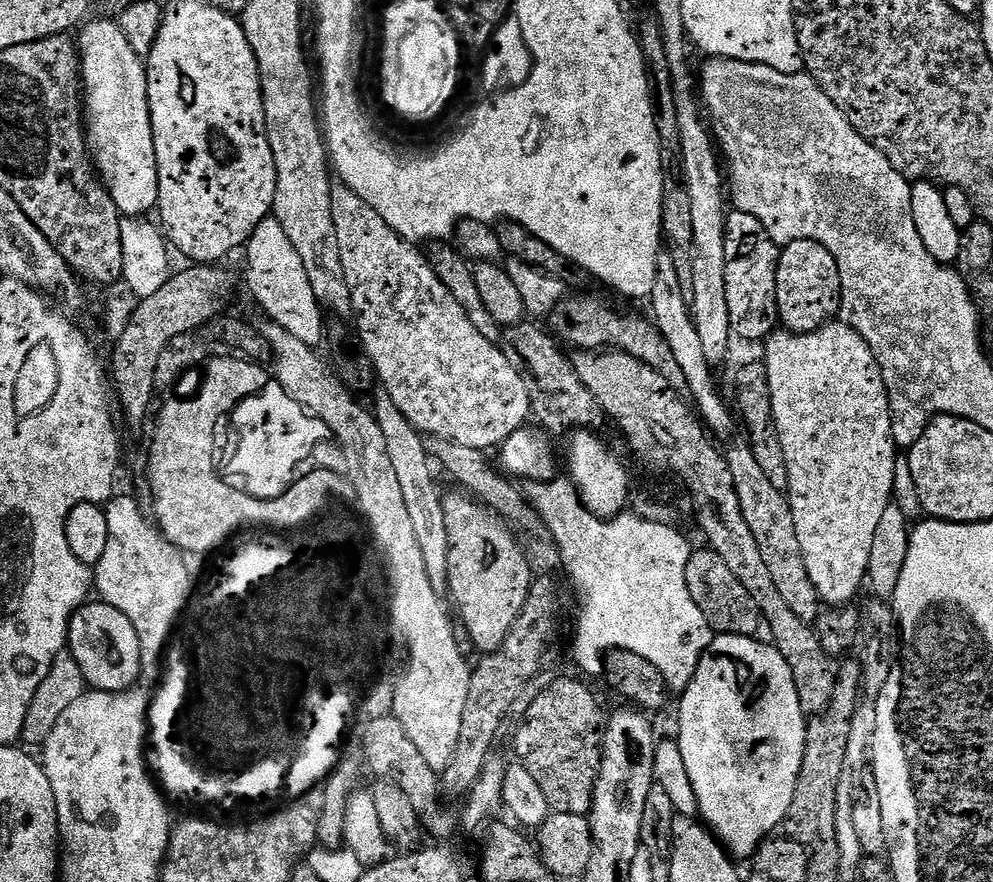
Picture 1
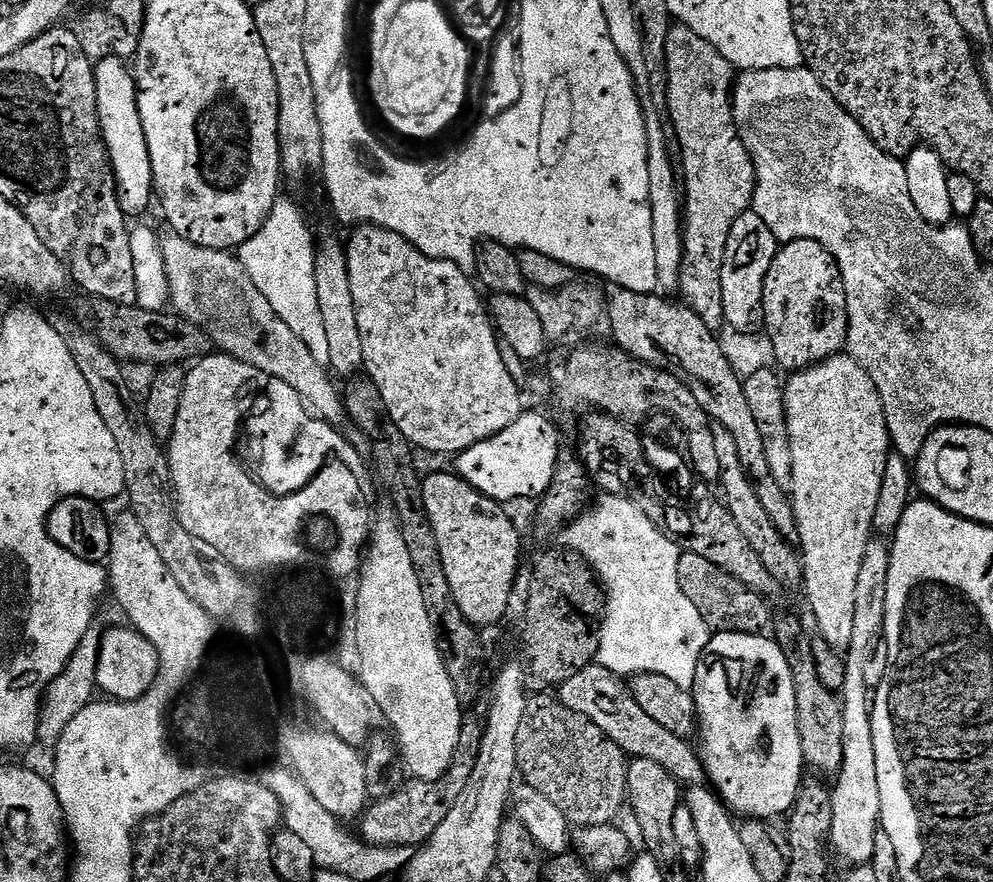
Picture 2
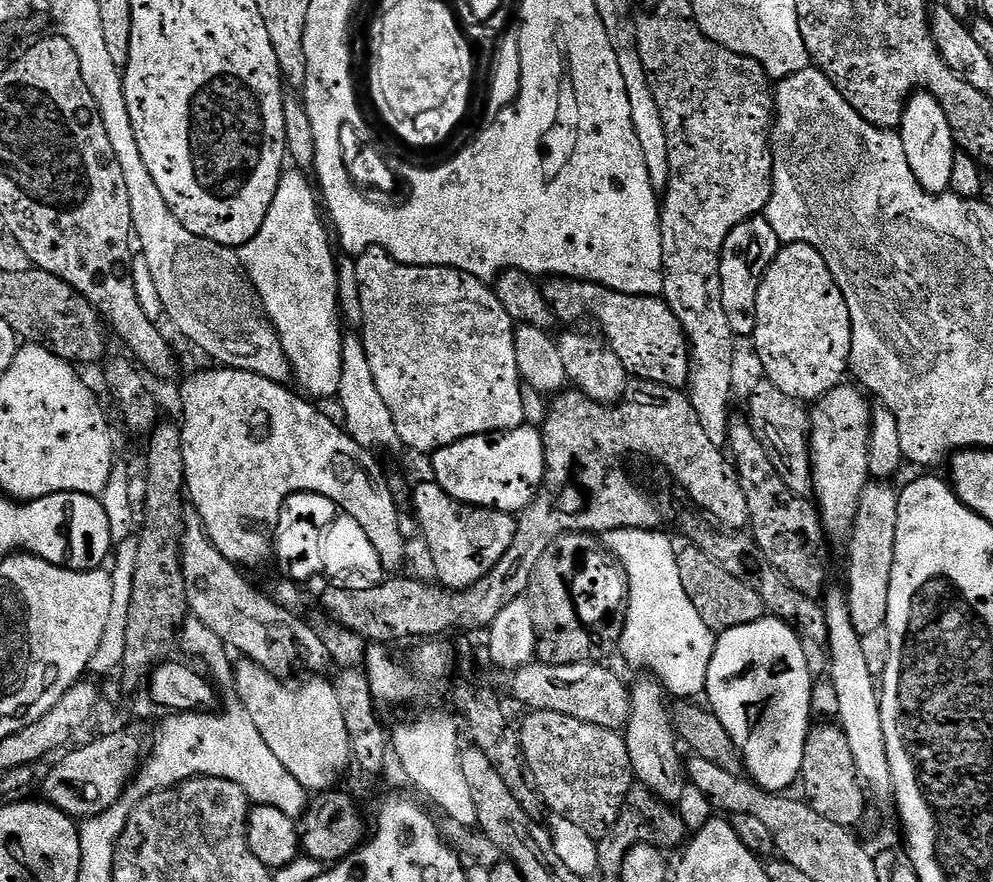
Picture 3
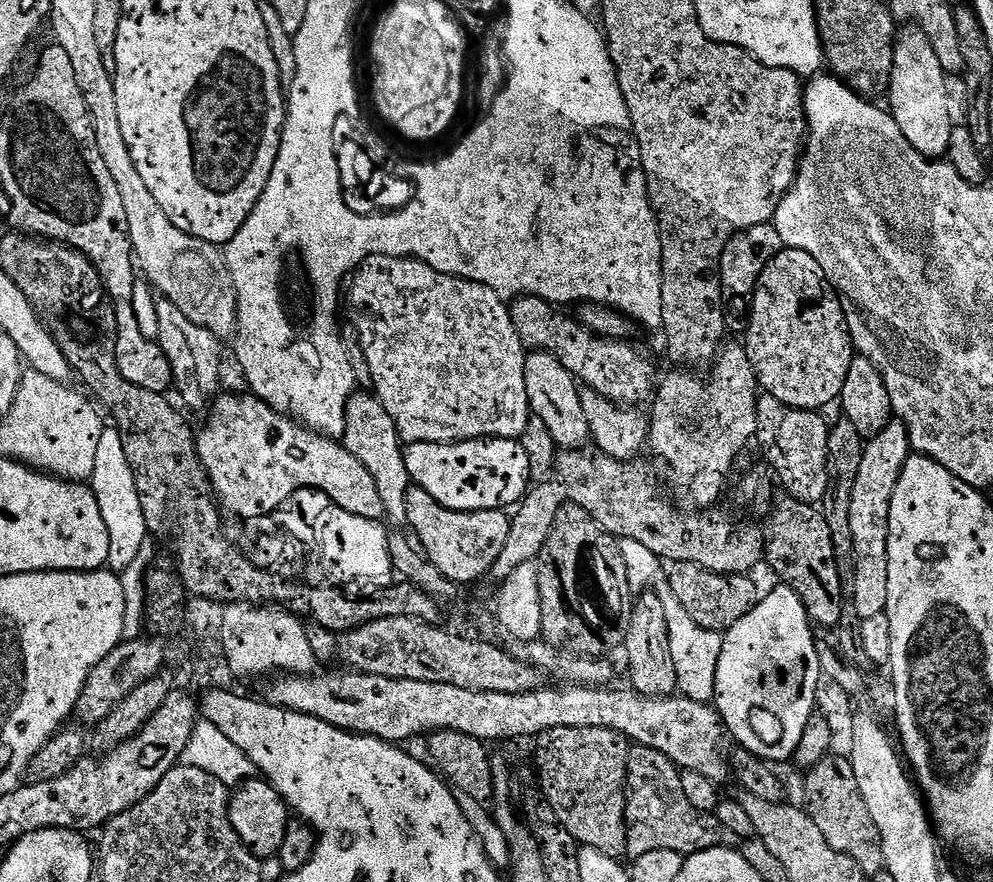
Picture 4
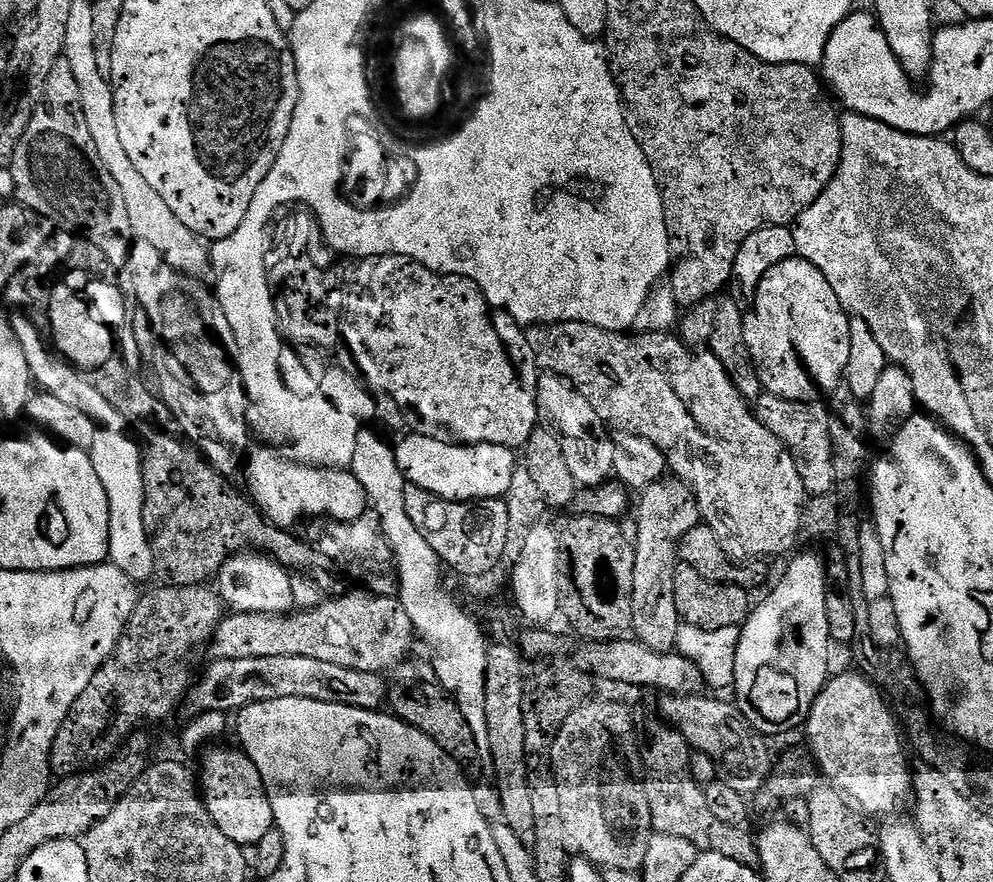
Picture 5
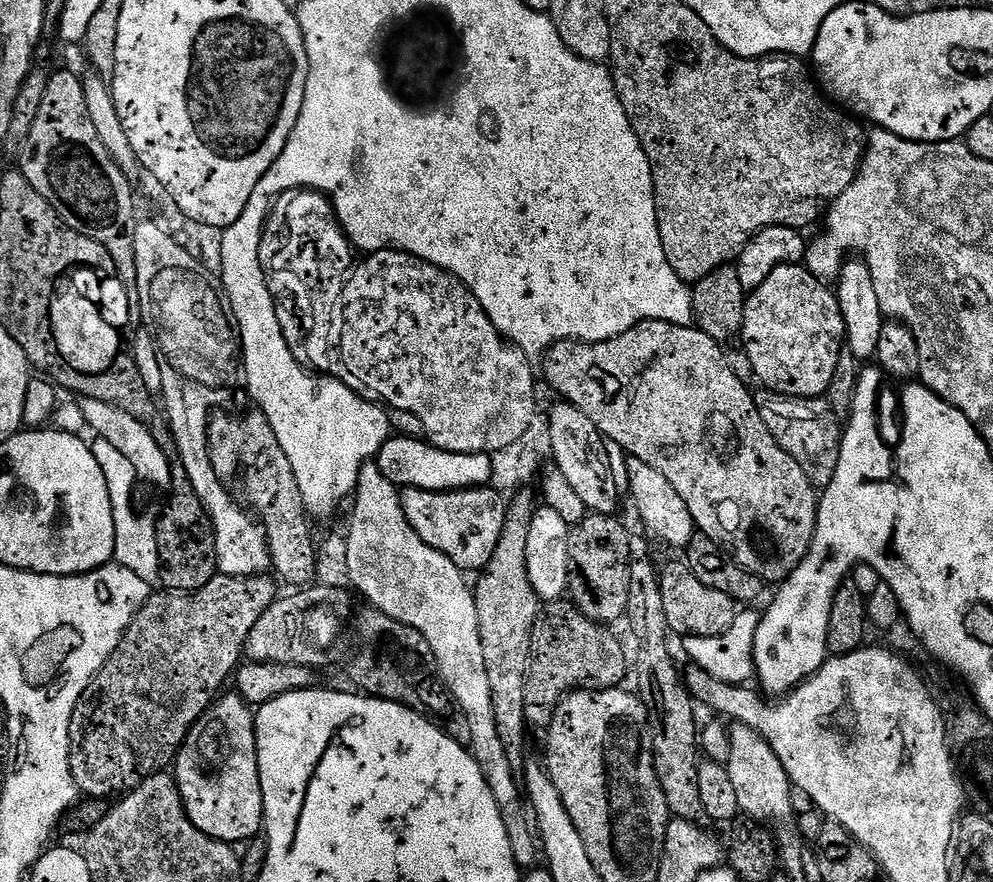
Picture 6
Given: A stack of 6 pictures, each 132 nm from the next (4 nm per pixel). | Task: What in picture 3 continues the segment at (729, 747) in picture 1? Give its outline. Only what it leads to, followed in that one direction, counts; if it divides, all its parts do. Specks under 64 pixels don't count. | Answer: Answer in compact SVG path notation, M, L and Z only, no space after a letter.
M768 614L749 625L719 633L716 637L716 649L710 658L710 670L706 674L704 692L708 696L707 707L733 739L734 746L743 757L743 771L752 783L777 794L799 781L808 729L814 720L811 706L814 673L808 669L808 656L804 653L804 648L806 649L805 641L801 640L791 624Z

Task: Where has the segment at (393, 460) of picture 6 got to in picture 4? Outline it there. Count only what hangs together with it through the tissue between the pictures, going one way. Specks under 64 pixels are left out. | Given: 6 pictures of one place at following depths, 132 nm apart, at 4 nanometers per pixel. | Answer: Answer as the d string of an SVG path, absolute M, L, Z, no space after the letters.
M477 438L475 440L457 440L454 444L435 444L434 442L418 442L417 444L407 445L404 449L404 461L406 462L406 470L408 471L408 479L413 485L422 490L426 490L426 494L430 494L430 498L434 498L434 502L438 502L442 506L446 506L450 510L458 510L459 512L481 512L482 510L508 510L513 506L519 505L520 501L528 495L530 485L533 483L530 474L530 458L526 454L526 450L521 446L519 440L497 440L495 438Z

